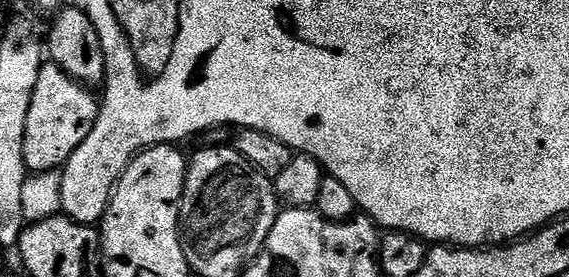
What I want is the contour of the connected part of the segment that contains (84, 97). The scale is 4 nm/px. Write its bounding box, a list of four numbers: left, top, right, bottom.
[23,63,100,173]

